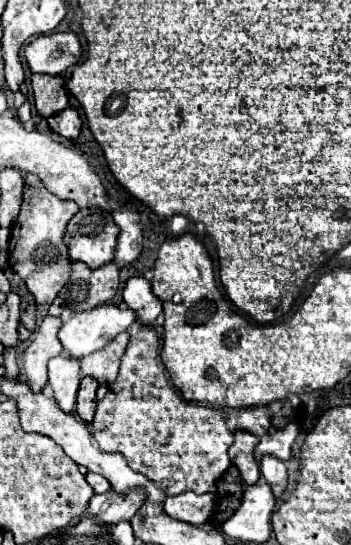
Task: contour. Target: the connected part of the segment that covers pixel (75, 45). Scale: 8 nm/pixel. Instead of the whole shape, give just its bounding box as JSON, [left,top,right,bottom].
[24,32,82,74]

